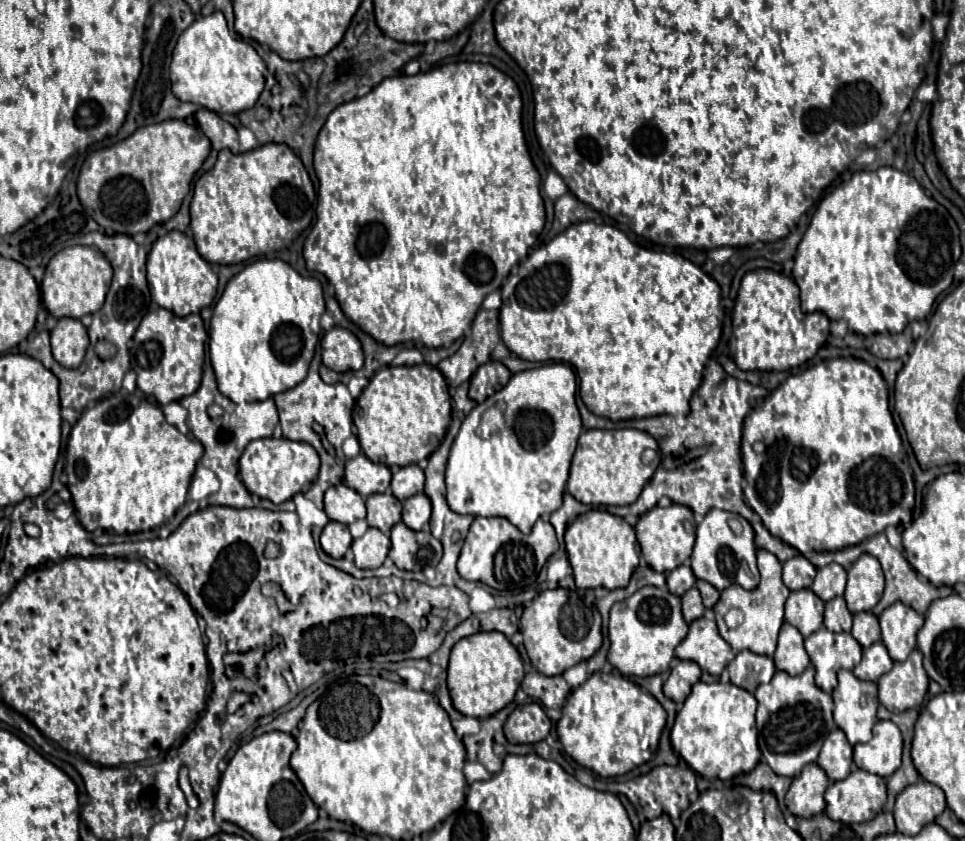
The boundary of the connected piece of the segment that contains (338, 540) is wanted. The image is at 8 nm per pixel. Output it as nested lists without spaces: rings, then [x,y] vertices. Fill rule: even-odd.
[[[330,521],[320,535],[320,545],[324,549],[324,553],[328,553],[334,559],[342,559],[344,553],[350,549],[352,545],[352,535],[348,531],[346,525]]]

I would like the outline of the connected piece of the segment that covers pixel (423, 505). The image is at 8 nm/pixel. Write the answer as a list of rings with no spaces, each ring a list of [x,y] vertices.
[[[418,493],[416,497],[410,497],[408,501],[404,501],[404,509],[402,509],[402,521],[412,529],[412,531],[420,531],[428,519],[430,519],[430,501],[424,493]]]

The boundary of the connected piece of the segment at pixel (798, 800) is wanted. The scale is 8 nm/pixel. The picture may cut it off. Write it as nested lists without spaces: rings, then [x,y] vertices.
[[[810,763],[792,781],[784,803],[790,809],[790,813],[794,813],[796,817],[820,815],[826,809],[826,801],[824,801],[826,787],[828,787],[826,773],[816,763]]]

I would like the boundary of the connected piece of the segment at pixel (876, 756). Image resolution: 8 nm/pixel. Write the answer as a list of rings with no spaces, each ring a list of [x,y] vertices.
[[[878,721],[872,733],[874,733],[872,741],[854,747],[854,763],[856,767],[868,773],[890,777],[900,767],[902,757],[900,729],[892,721]]]

